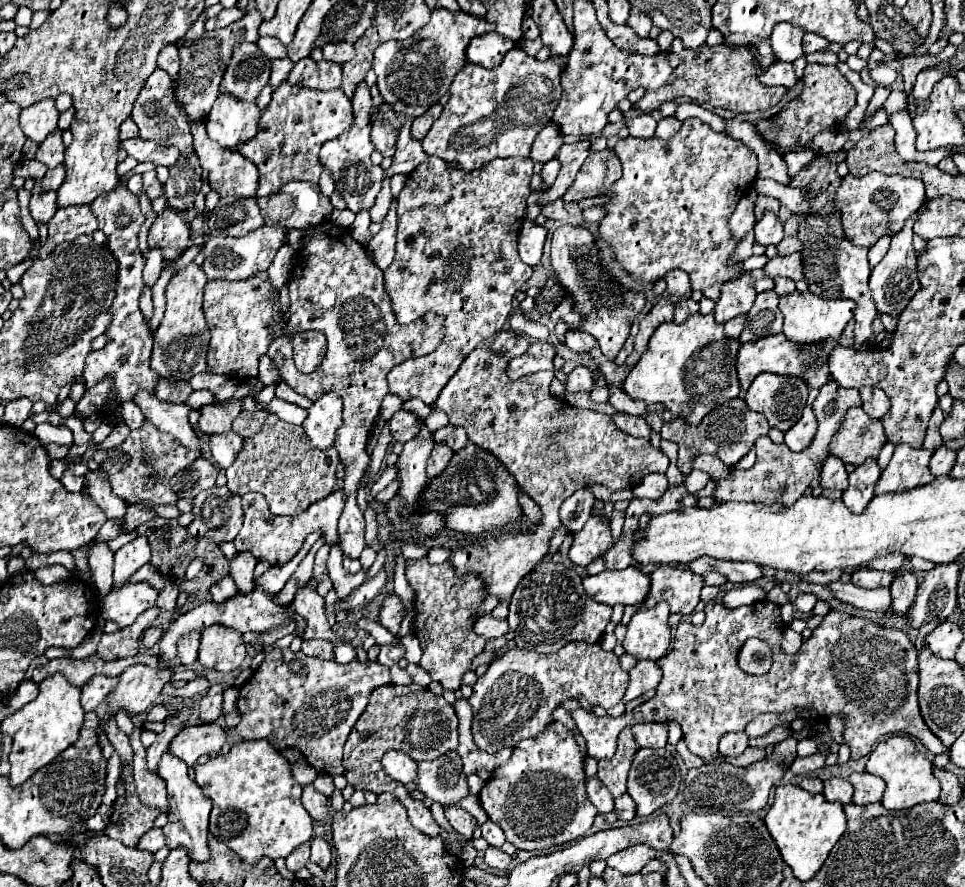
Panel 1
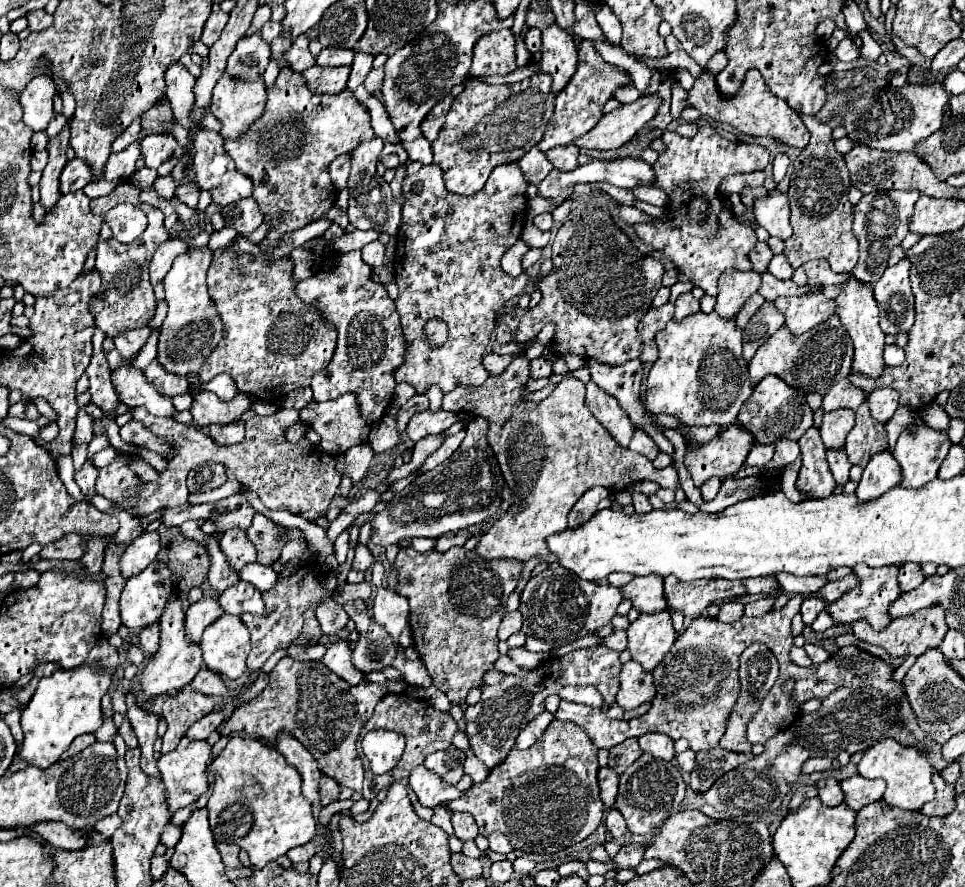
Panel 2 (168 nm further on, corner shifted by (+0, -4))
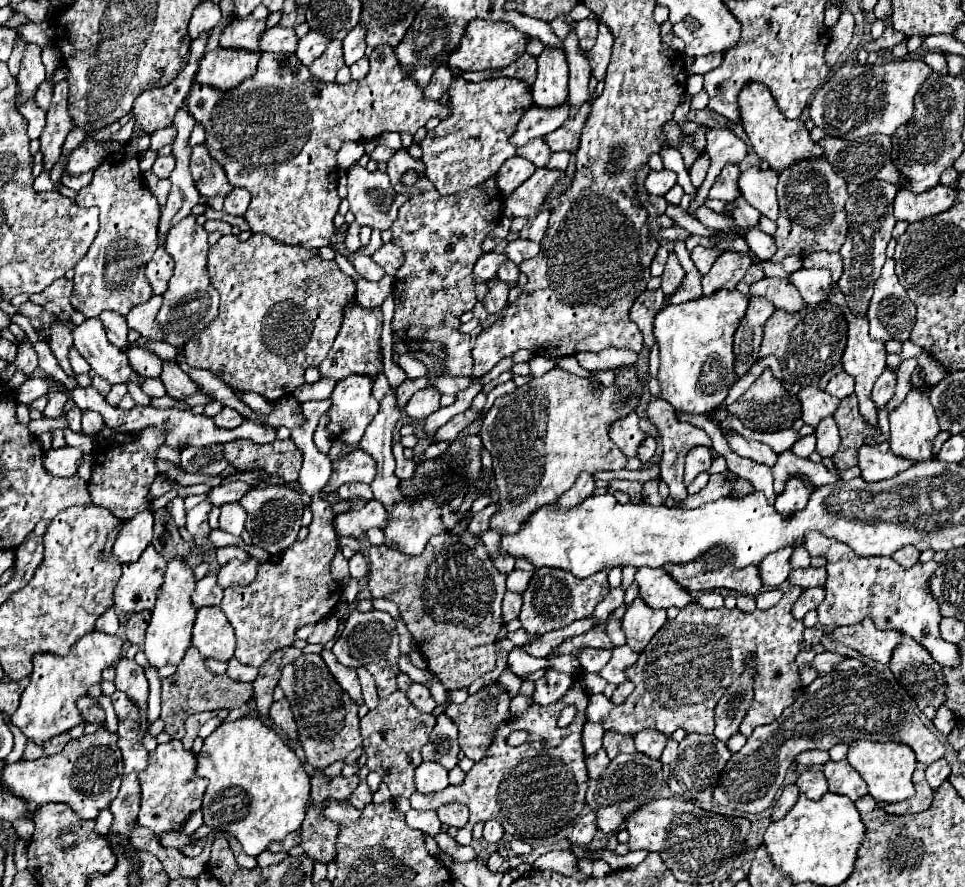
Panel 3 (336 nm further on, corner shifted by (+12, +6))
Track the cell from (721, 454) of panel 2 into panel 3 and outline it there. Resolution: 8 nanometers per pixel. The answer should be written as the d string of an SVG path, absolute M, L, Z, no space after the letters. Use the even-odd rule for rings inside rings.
M691 448L687 454L687 462L685 462L685 484L691 484L695 480L697 474L709 470L711 466L711 450L709 448Z

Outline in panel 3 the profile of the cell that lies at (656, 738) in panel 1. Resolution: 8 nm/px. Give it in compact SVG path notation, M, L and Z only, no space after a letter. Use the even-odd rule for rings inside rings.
M643 730L635 736L637 752L649 756L649 758L661 758L661 750L667 744L667 736L663 736L657 730Z

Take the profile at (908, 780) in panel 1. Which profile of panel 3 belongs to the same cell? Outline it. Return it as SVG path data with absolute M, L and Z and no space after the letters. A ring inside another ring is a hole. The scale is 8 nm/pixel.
M855 740L849 744L847 760L853 766L853 770L859 772L859 776L867 782L869 794L875 800L883 802L901 802L915 794L915 786L911 782L911 776L915 772L915 754L909 746L897 744L897 742L869 742L869 740Z

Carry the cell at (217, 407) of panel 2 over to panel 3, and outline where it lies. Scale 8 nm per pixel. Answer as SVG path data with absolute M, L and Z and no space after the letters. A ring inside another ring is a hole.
M165 360L163 362L163 372L161 372L161 382L167 390L167 396L183 402L185 398L197 394L197 384L191 382L191 378L179 368L177 362L173 360Z

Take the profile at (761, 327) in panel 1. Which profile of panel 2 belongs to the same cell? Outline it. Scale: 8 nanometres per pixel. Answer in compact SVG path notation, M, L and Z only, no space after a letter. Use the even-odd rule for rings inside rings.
M765 302L755 316L749 320L749 324L743 328L743 358L751 360L751 356L757 352L761 344L765 344L779 328L785 326L785 316L777 312L777 308L771 302Z

